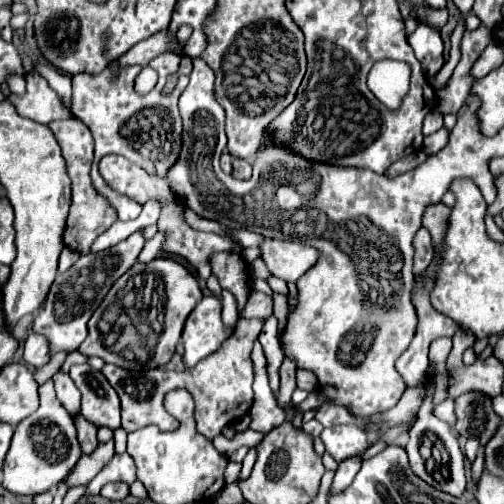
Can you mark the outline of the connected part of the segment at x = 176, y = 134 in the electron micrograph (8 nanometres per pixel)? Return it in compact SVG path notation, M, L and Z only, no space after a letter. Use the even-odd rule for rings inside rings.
M160 54L150 60L150 66L158 72L158 84L148 94L140 96L134 90L134 80L140 72L140 66L124 66L118 72L106 68L102 74L74 74L72 76L72 114L80 118L92 132L96 152L94 152L94 166L92 166L92 182L118 210L120 220L134 220L142 212L142 204L130 196L124 196L112 190L98 172L100 158L108 154L118 154L134 162L136 166L144 168L148 174L156 174L166 178L168 170L176 164L182 150L182 118L178 112L178 98L188 84L186 76L178 78L176 88L170 94L162 94L166 78L178 74L180 56L176 54Z

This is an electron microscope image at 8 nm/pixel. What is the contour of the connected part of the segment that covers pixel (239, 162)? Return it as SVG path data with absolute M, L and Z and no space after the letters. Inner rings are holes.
M234 158L232 160L232 176L238 180L248 180L252 176L252 162L250 160L242 160L242 158Z

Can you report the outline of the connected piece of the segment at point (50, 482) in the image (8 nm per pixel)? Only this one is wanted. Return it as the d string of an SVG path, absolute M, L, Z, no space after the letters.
M48 380L46 384L40 386L38 392L40 392L40 408L14 428L12 444L4 460L2 486L12 494L34 496L50 490L72 472L78 458L82 456L78 438L76 438L74 420L70 412L58 402L54 392L54 382Z

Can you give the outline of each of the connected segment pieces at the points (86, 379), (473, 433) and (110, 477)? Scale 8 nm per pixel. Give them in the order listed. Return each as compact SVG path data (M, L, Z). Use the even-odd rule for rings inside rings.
M74 364L70 376L82 392L82 414L96 426L120 426L120 400L104 374L90 364Z
M466 392L454 400L456 424L454 430L464 438L478 438L480 450L472 464L472 478L478 482L484 470L484 446L498 430L502 418L492 410L492 398L482 392Z
M114 454L106 464L104 468L96 474L96 478L88 484L88 496L94 496L100 492L100 488L106 484L106 482L134 482L136 480L136 470L134 470L134 462L130 458L130 454Z

